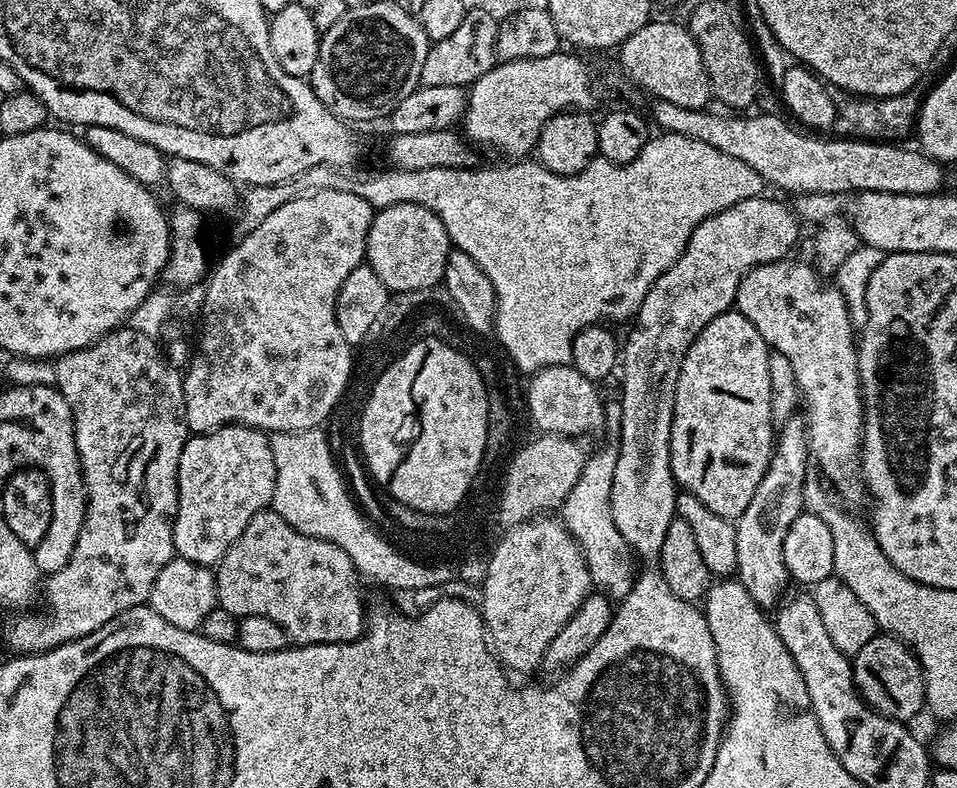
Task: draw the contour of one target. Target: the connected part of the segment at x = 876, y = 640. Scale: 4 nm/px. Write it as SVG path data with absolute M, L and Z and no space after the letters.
M887 634L872 636L870 642L866 642L866 646L862 646L862 650L854 653L851 657L851 662L854 682L860 692L860 697L876 712L883 712L885 716L889 716L892 720L912 722L912 719L920 711L922 713L925 711L924 681L920 671L920 662L916 658L916 653L903 640L898 640L895 636Z

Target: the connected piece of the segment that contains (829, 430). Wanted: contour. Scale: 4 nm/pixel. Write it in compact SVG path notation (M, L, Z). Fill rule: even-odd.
M792 259L775 260L751 268L740 280L734 308L747 320L754 322L754 330L762 334L769 349L784 354L790 360L796 379L796 390L799 392L799 403L802 405L804 426L808 430L808 450L811 459L815 467L817 464L832 482L834 492L836 487L835 495L845 505L856 504L866 496L864 482L860 479L860 439L864 433L864 400L860 397L860 375L856 361L858 340L854 335L848 307L839 288L831 283L823 284L820 281L821 273L816 271L811 263L803 264L800 260Z

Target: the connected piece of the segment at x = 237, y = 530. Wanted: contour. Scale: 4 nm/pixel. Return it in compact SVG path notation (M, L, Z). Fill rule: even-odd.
M227 424L212 432L189 435L182 446L182 458L178 458L178 506L176 521L172 523L175 555L195 564L215 566L226 550L246 530L246 522L254 514L265 511L271 505L276 489L276 467L272 453L272 441L258 428L245 424Z

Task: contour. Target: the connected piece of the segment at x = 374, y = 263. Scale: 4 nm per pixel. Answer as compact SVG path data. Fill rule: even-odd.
M395 204L381 208L373 215L364 254L368 267L374 270L374 274L378 274L378 278L382 278L389 293L393 293L437 287L443 281L449 251L450 241L446 226L442 226L438 214L421 204Z

